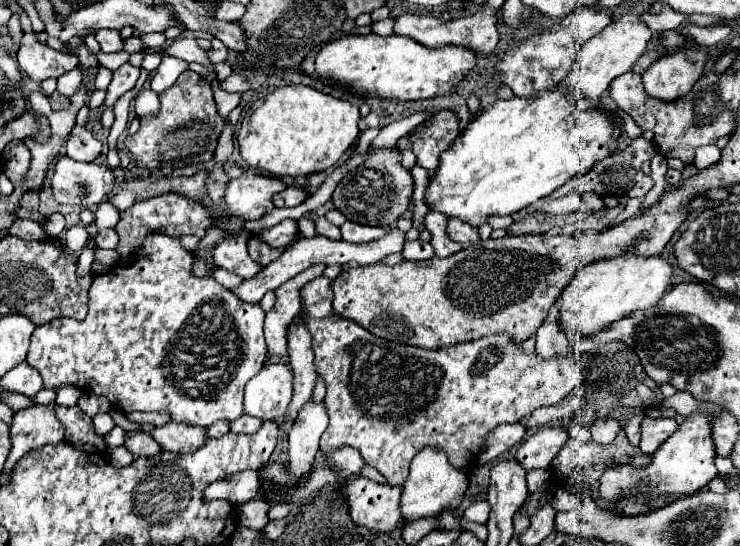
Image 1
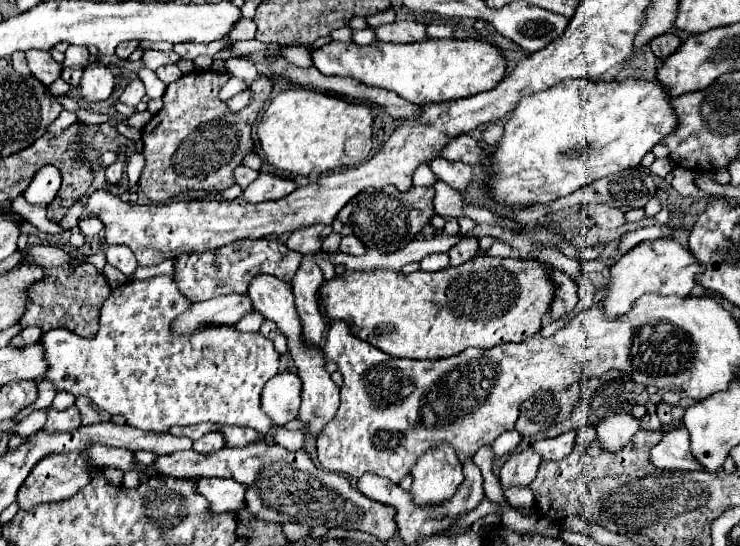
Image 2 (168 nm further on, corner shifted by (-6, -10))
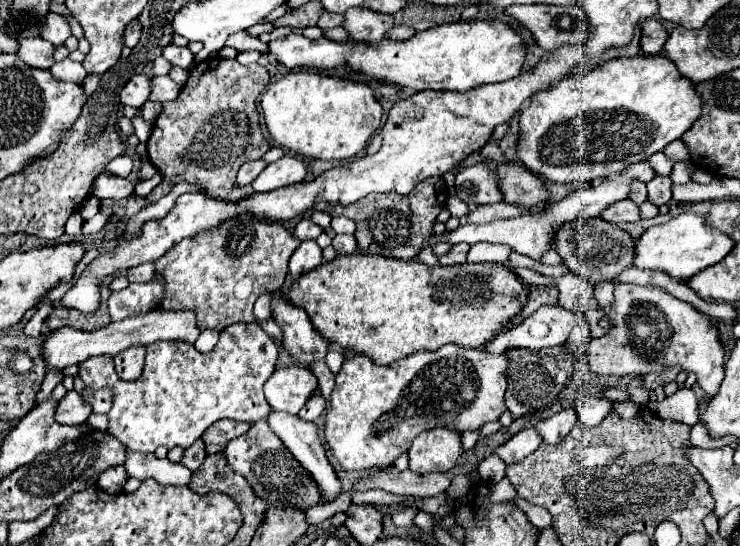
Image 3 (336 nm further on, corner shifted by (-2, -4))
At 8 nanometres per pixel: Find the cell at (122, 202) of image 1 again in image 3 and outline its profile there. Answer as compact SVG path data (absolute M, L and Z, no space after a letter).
M156 172L152 178L138 182L138 184L136 184L136 188L134 188L134 192L136 192L138 196L148 196L148 194L152 192L152 188L154 188L154 186L158 186L160 182L162 182L162 174L160 174L160 172Z

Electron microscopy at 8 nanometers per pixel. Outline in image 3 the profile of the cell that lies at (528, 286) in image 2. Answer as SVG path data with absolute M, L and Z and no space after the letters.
M352 254L336 256L332 262L320 264L316 270L300 276L290 286L288 298L292 304L308 312L314 328L328 342L366 354L378 364L392 364L420 350L438 350L444 344L484 348L526 306L528 288L504 264L466 262L460 266L426 266L416 260Z

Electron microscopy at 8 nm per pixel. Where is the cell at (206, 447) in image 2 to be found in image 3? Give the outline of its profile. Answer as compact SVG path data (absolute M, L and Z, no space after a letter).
M198 438L190 448L186 448L184 458L182 458L182 462L180 462L180 464L188 466L190 470L198 470L198 468L202 466L204 458L206 458L206 450L204 450L204 448L206 448L206 446L204 446L204 440L202 440L202 438Z

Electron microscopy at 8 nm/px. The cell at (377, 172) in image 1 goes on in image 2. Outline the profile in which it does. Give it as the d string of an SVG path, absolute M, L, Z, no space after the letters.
M384 186L382 190L366 190L352 198L338 214L338 220L352 226L354 236L366 246L378 252L396 252L414 240L424 226L430 224L434 216L434 188L418 188L400 194L394 186Z

